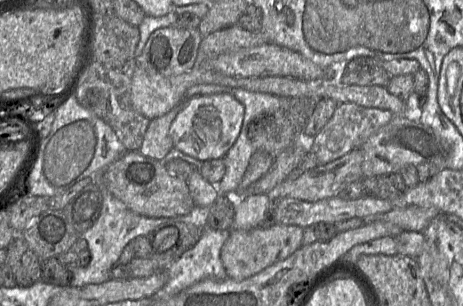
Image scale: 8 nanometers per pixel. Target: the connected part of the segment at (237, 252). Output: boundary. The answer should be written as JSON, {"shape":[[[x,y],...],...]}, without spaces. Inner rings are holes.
{"shape":[[[276,223],[269,227],[257,227],[246,231],[233,229],[221,250],[221,260],[227,276],[241,281],[286,259],[303,246],[303,232],[302,227]]]}

